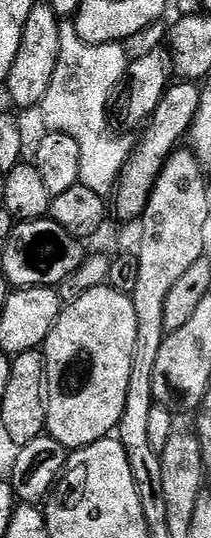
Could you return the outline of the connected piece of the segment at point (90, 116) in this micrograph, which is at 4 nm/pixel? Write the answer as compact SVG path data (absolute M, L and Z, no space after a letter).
M60 25L61 56L57 60L57 72L53 72L53 80L49 92L41 103L43 122L48 131L73 136L81 155L81 172L79 181L85 188L93 188L93 192L104 196L116 189L123 166L128 162L131 150L115 140L111 130L109 107L113 102L113 86L122 83L127 73L129 57L126 45L110 42L109 44L85 44L81 36L77 36L74 25Z

